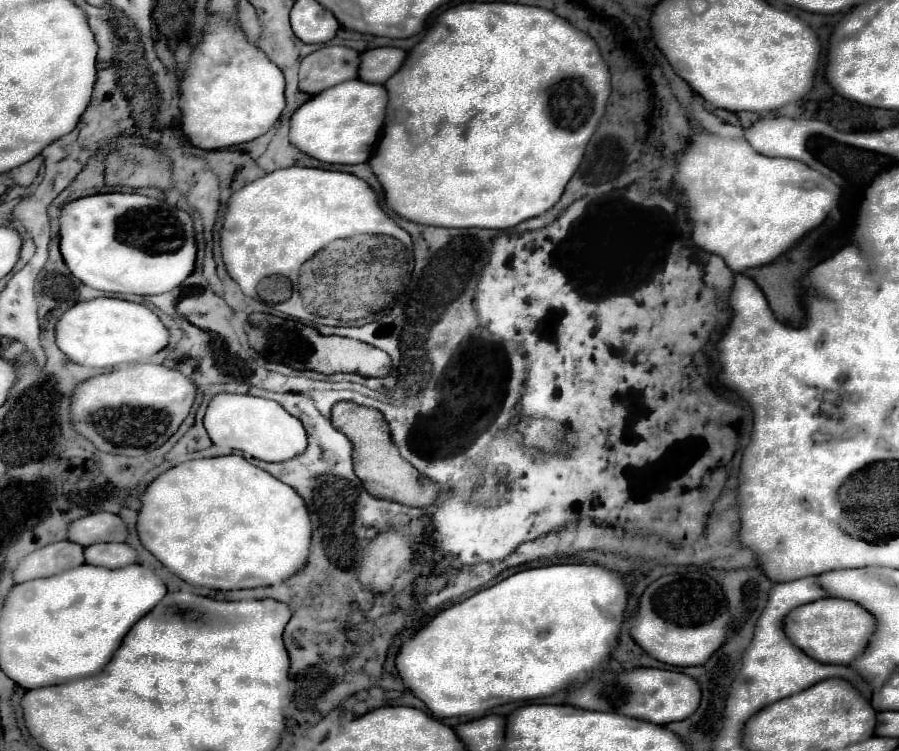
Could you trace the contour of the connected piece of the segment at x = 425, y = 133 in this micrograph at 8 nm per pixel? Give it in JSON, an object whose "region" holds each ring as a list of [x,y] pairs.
{"region":[[[465,2],[445,10],[437,18],[435,26],[427,32],[427,36],[409,52],[409,56],[411,58],[405,60],[401,70],[385,82],[385,88],[389,92],[389,106],[387,106],[383,138],[377,146],[375,156],[371,156],[369,160],[371,170],[375,172],[385,190],[387,204],[399,216],[413,220],[417,224],[447,226],[447,228],[477,226],[477,228],[497,228],[497,230],[513,228],[519,222],[541,216],[543,212],[553,208],[561,198],[567,182],[581,166],[587,144],[597,132],[611,96],[609,68],[599,52],[597,42],[589,34],[577,30],[565,18],[545,8],[511,4],[511,2]]]}

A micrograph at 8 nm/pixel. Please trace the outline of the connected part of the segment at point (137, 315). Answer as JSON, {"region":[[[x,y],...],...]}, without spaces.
{"region":[[[95,298],[77,302],[57,322],[55,328],[59,350],[75,364],[89,368],[115,368],[131,362],[141,362],[163,350],[169,344],[169,330],[143,304],[119,298]]]}

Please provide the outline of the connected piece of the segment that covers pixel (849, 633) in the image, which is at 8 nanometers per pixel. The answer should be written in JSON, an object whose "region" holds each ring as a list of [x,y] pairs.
{"region":[[[821,598],[795,608],[785,618],[785,632],[795,646],[819,662],[851,664],[867,648],[867,642],[875,632],[875,618],[871,618],[867,610],[855,606],[855,602],[847,602],[843,598]]]}

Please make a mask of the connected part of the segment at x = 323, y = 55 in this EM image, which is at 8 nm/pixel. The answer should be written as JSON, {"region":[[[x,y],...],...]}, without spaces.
{"region":[[[325,46],[303,58],[299,70],[299,88],[307,94],[319,94],[359,76],[359,52],[347,46]]]}

